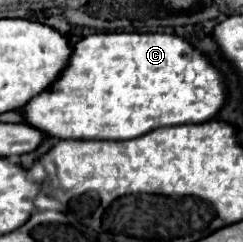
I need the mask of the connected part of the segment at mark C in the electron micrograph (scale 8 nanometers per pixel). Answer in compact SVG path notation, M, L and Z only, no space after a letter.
M97 32L71 46L67 66L57 80L23 106L25 122L55 140L131 140L161 126L201 124L225 104L223 76L189 42L173 34Z

